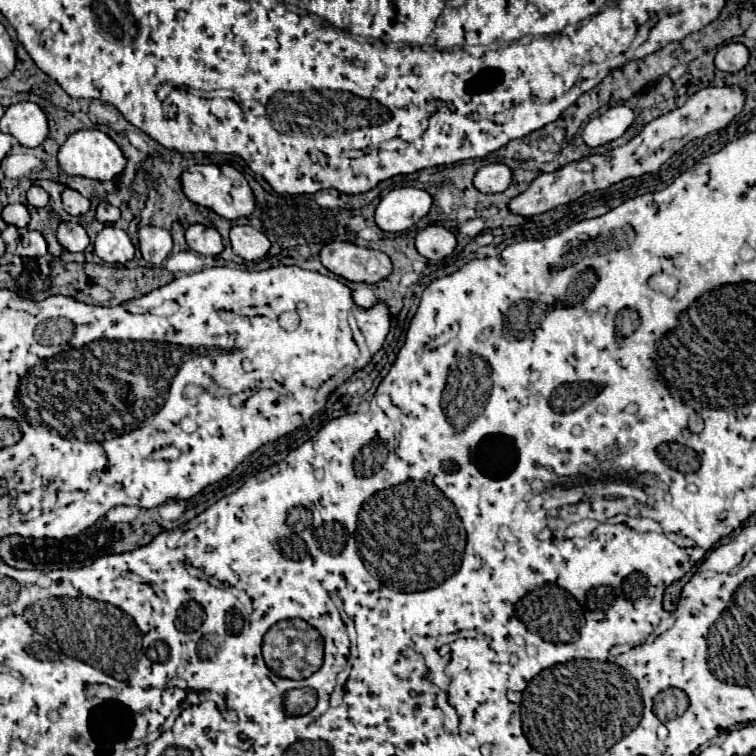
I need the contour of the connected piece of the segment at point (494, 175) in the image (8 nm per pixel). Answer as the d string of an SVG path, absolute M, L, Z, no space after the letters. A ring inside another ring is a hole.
M503 163L485 165L475 173L473 185L481 193L501 193L511 185L511 169Z

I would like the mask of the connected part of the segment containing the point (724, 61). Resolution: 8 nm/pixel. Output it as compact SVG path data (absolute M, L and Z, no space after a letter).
M727 43L715 55L715 67L727 73L741 71L749 61L749 51L743 43Z

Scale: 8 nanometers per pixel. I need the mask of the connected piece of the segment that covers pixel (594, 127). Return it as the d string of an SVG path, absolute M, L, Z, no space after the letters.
M615 105L615 107L607 109L603 115L591 119L585 125L581 137L589 147L605 145L605 143L609 143L613 139L619 139L629 129L633 119L635 119L635 115L633 115L633 111L629 107Z

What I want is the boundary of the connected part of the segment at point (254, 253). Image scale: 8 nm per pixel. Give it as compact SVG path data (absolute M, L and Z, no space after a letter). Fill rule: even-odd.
M235 225L231 229L231 245L233 253L247 261L263 259L271 247L269 239L251 225Z

